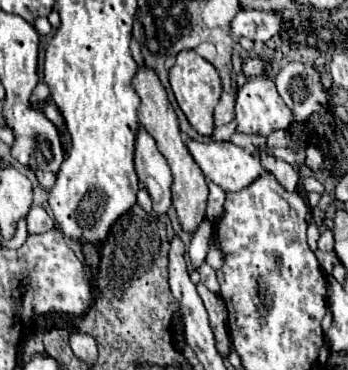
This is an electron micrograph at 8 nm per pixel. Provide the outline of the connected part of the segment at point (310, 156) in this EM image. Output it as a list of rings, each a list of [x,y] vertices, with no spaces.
[[[308,147],[306,149],[306,165],[312,169],[312,171],[318,171],[320,163],[322,163],[322,151],[320,149],[314,149],[314,147]]]

